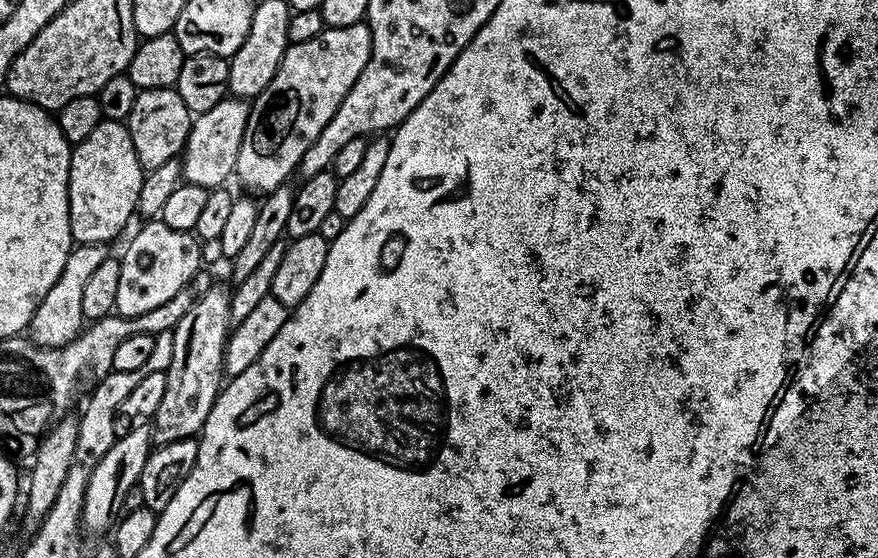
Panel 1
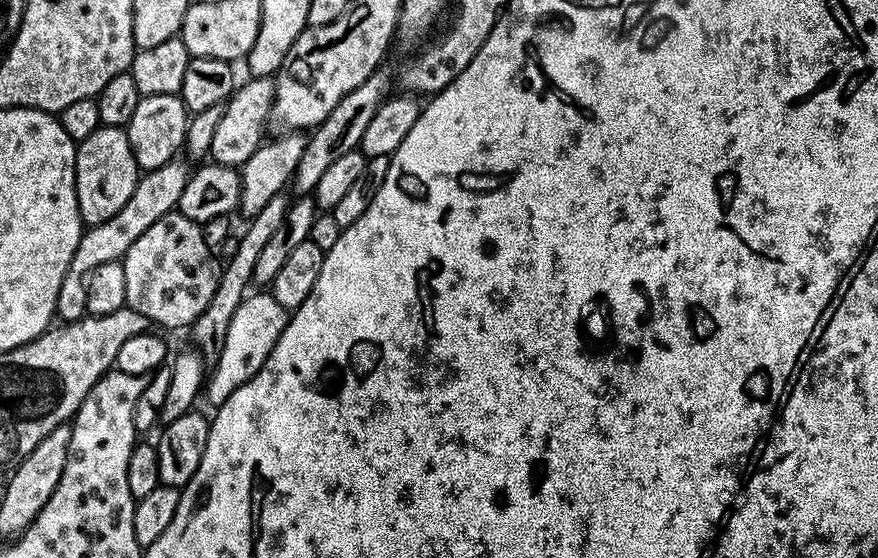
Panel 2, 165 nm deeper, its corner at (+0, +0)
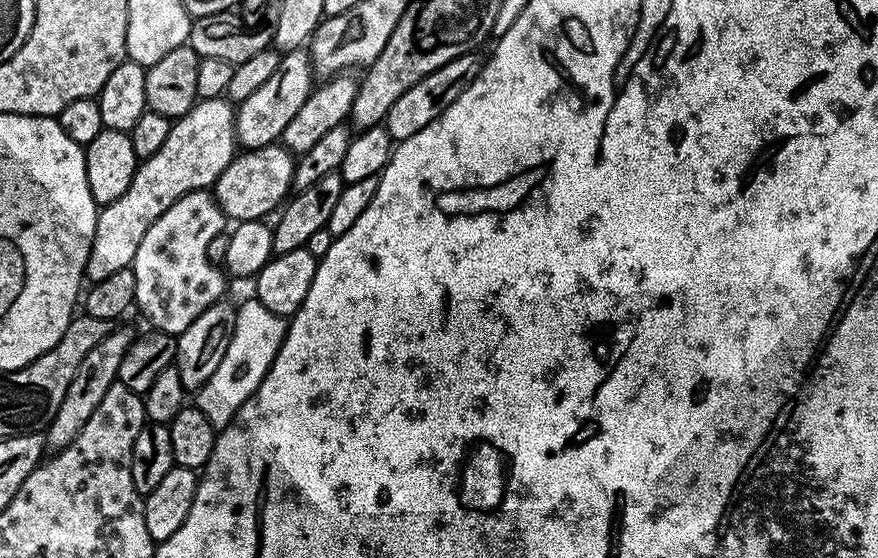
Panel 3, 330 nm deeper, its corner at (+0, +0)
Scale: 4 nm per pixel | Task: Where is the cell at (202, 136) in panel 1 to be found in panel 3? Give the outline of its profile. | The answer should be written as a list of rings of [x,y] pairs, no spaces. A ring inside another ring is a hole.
[[[295,48],[292,52],[283,53],[278,70],[274,70],[268,81],[259,90],[254,90],[254,94],[250,94],[250,98],[246,98],[235,109],[237,145],[247,150],[277,143],[294,114],[313,92],[312,80],[314,81],[312,57],[304,48]]]

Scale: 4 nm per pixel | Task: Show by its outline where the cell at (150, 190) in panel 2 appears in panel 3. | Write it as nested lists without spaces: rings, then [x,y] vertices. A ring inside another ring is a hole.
[[[224,98],[197,99],[195,106],[173,123],[164,145],[150,154],[150,158],[137,163],[134,178],[130,186],[126,186],[126,194],[114,198],[114,202],[97,211],[90,258],[84,267],[85,277],[97,284],[117,270],[131,268],[134,254],[138,254],[138,246],[142,238],[146,238],[146,230],[150,230],[150,226],[154,226],[154,222],[158,222],[158,218],[162,218],[178,198],[211,189],[237,152],[233,105]]]

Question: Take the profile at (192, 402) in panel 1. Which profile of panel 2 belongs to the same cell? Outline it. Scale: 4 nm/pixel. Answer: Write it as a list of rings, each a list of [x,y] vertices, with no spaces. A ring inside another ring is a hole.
[[[279,194],[269,200],[266,206],[259,210],[256,216],[247,221],[248,229],[245,230],[244,236],[241,235],[237,242],[237,249],[232,257],[226,260],[222,271],[219,273],[214,298],[210,298],[210,306],[202,310],[199,318],[190,326],[192,340],[197,349],[202,353],[203,359],[208,362],[215,362],[220,357],[220,351],[226,338],[226,330],[230,326],[230,318],[234,318],[234,310],[244,301],[246,289],[252,284],[252,275],[254,274],[254,262],[258,262],[258,254],[262,254],[272,235],[278,231],[278,226],[282,226],[282,218],[286,218],[286,210],[290,203],[289,197]]]

